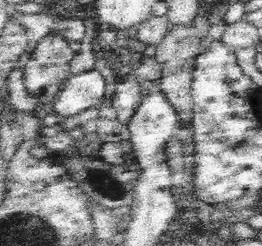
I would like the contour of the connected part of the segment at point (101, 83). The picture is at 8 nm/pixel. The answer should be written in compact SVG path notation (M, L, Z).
M86 71L70 77L55 96L53 110L58 117L72 117L99 105L104 99L106 81L98 71Z

